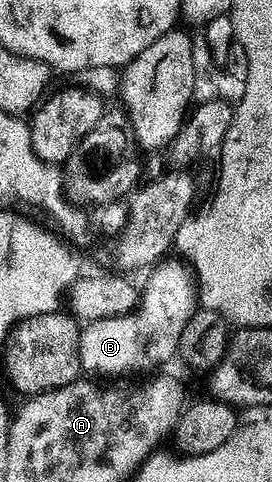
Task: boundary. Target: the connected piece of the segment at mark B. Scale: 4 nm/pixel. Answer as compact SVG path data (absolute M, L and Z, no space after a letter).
M179 258L164 259L155 264L145 285L139 294L139 304L126 315L116 318L102 318L98 322L87 324L79 334L78 352L82 370L85 374L100 373L104 377L114 377L124 373L144 373L157 370L162 363L174 359L178 350L178 339L184 325L191 319L198 307L197 284L192 270Z

